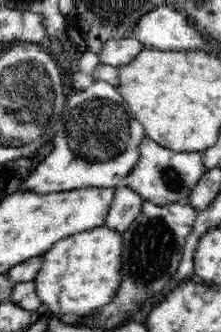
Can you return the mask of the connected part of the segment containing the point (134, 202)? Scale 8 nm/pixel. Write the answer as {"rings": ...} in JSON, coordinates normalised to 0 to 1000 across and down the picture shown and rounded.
{"rings":[[[529,563],[471,678],[557,702],[633,648],[652,608],[656,599],[597,566]]]}

